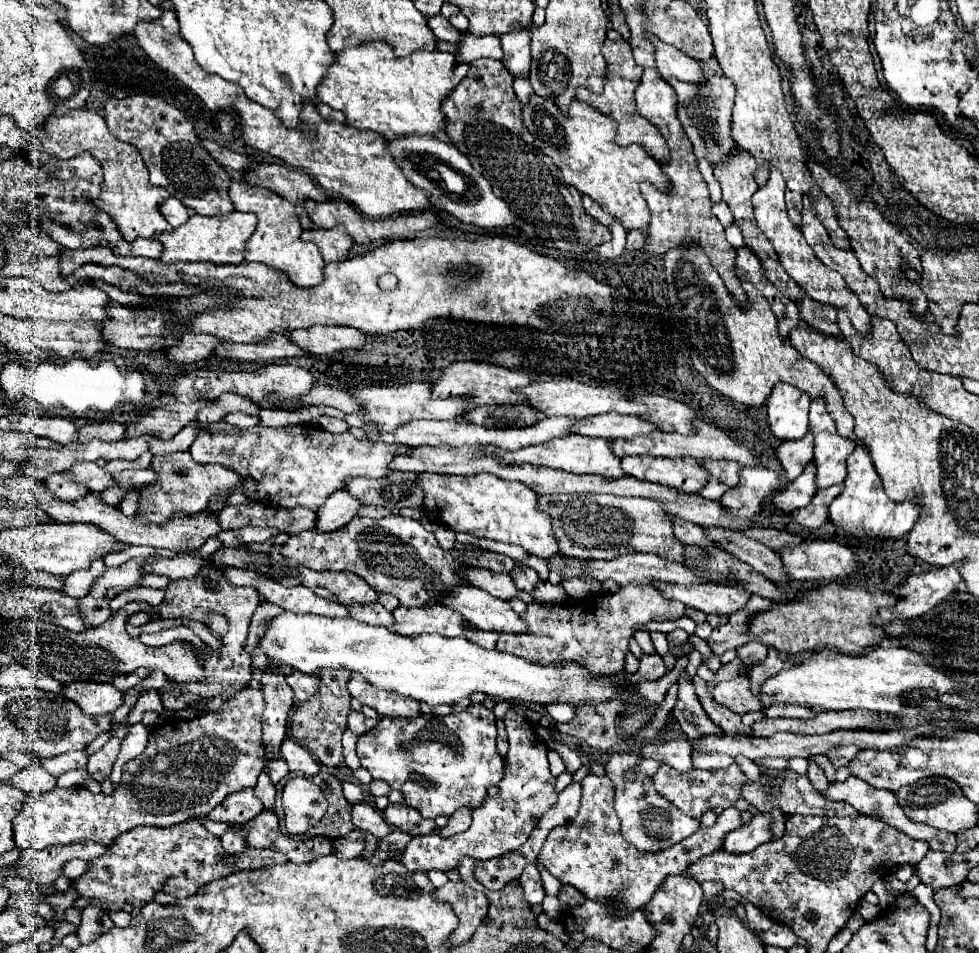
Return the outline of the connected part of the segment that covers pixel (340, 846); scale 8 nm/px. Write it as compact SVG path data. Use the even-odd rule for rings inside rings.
M353 829L347 837L339 837L335 839L335 853L339 857L351 859L351 857L359 857L365 849L365 831L363 829Z

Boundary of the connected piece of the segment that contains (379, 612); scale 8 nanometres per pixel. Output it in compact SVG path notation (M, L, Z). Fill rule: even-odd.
M381 603L377 605L353 605L353 619L361 621L361 623L367 623L367 625L383 625L383 627L393 627L397 625L393 613L389 613Z

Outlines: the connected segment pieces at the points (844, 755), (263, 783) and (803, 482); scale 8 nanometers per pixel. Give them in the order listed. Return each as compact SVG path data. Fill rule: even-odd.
M849 745L849 747L837 747L837 749L829 749L827 757L831 759L833 767L839 769L839 767L847 767L847 765L851 763L851 759L859 755L859 751L861 751L861 749L857 749L855 745Z
M265 771L259 775L259 781L255 785L255 793L261 799L265 809L273 809L275 807L275 793L277 791L275 791L275 785L269 781L269 775Z
M811 461L803 475L799 475L795 481L791 481L783 491L777 493L777 497L773 497L773 503L779 511L783 513L791 513L795 509L807 507L813 499L813 495L817 493L817 485L815 485L815 473L817 473L817 465Z

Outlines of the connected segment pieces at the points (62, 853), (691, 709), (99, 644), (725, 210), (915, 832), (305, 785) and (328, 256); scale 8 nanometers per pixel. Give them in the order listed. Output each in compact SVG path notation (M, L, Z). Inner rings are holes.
M85 843L69 845L67 849L45 849L45 851L25 851L13 867L13 876L35 881L38 885L53 884L61 875L61 865L75 857L89 859L105 853L105 845Z
M685 673L679 675L677 683L679 683L679 697L677 697L677 705L673 709L673 715L675 715L677 723L679 723L679 727L683 729L683 733L689 739L699 739L699 737L705 737L705 735L719 735L719 733L723 733L723 729L717 727L707 717L707 713L703 711L699 699L697 699L695 687L687 679Z
M129 603L125 605L117 615L109 617L103 625L99 627L89 627L81 633L73 633L73 631L67 631L63 627L55 627L51 623L45 623L45 621L39 621L39 619L21 619L21 623L13 629L7 629L3 635L5 635L5 653L11 655L19 665L25 665L29 669L35 669L35 671L41 671L45 675L51 675L55 677L57 681L61 683L73 683L73 681L91 681L91 683L111 683L117 673L119 675L125 675L125 673L133 673L135 669L149 669L149 671L163 671L169 679L177 681L177 683L197 683L197 681L205 681L205 663L199 659L197 655L197 649L191 645L191 643L185 643L185 641L173 641L165 647L149 647L149 645L143 645L139 639L133 639L129 637L129 633L125 631L125 619L131 617L133 613L139 611L139 605L137 603Z
M719 201L719 203L713 205L713 215L723 223L723 227L733 223L733 213L731 213L731 209L729 209L729 205L725 201Z
M849 777L849 779L843 781L843 783L839 783L839 781L831 783L829 789L827 789L827 793L825 793L825 797L829 797L831 801L845 801L845 803L857 807L859 813L863 813L863 815L867 815L867 817L873 817L873 819L881 819L883 823L887 823L887 825L899 829L901 833L905 833L905 835L911 837L911 839L927 841L931 849L939 849L939 851L955 851L955 849L957 849L957 839L955 839L953 833L945 833L943 829L933 829L933 827L929 827L929 825L925 825L925 823L915 823L915 821L911 821L911 819L903 813L903 809L901 809L901 805L899 805L899 801L897 801L897 797L895 797L893 791L875 789L875 787L871 787L869 783L865 783L865 781L859 779L859 777Z
M295 777L287 781L283 789L283 809L287 831L305 833L327 811L325 793L307 777Z
M343 225L331 229L309 229L301 233L303 241L311 241L319 247L325 263L343 263L349 259L349 251L353 245L351 235Z

